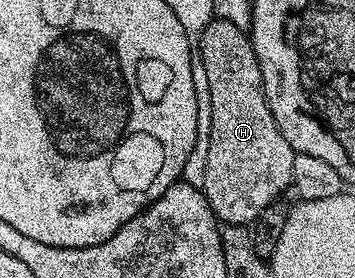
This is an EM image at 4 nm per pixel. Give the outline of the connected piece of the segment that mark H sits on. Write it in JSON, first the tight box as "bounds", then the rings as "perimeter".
{"bounds":[196,19,295,226],"perimeter":[[[217,19],[210,21],[196,38],[196,53],[200,58],[200,72],[208,75],[208,95],[212,95],[212,135],[204,147],[206,166],[202,169],[200,185],[219,222],[249,226],[257,222],[264,207],[279,200],[283,196],[282,192],[291,188],[295,151],[288,139],[280,135],[276,119],[272,119],[272,111],[262,86],[260,63],[256,63],[256,51],[247,30],[236,27],[236,23]]]}

